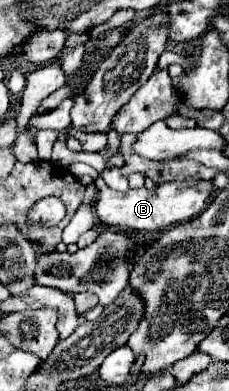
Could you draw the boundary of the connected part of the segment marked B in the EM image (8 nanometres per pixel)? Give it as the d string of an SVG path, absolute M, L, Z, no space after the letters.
M97 177L95 187L97 187L97 197L95 197L97 219L103 225L119 227L125 231L163 231L169 225L189 221L205 209L205 201L213 193L211 181L197 181L197 179L171 181L171 183L163 183L155 189L141 187L141 189L129 189L129 191L121 193L121 191L109 189L103 178Z

